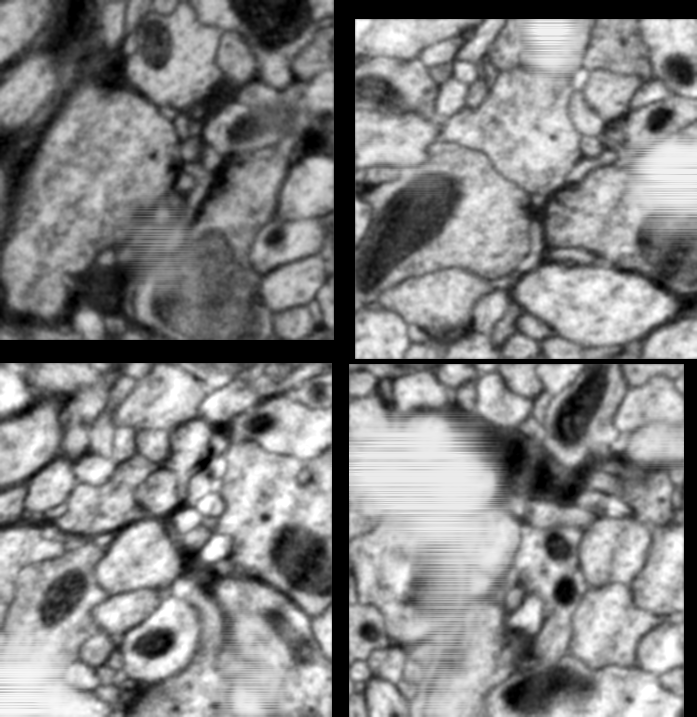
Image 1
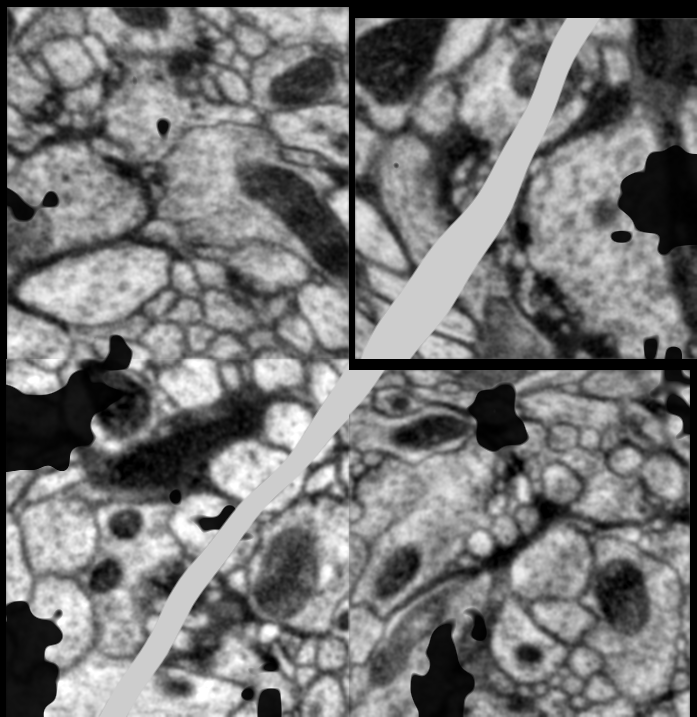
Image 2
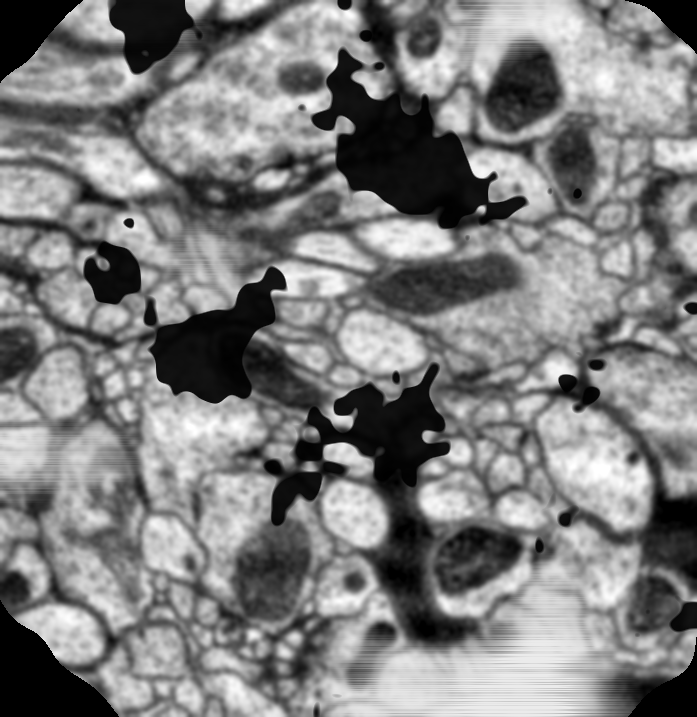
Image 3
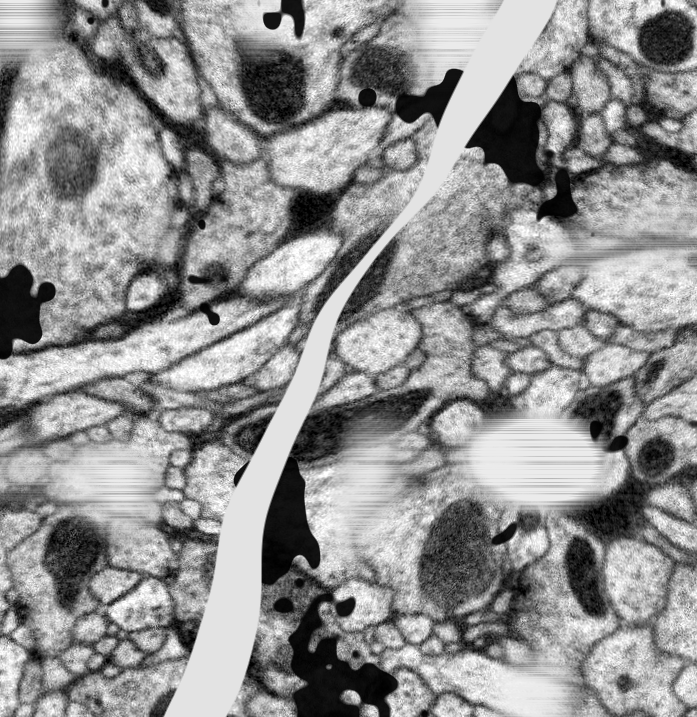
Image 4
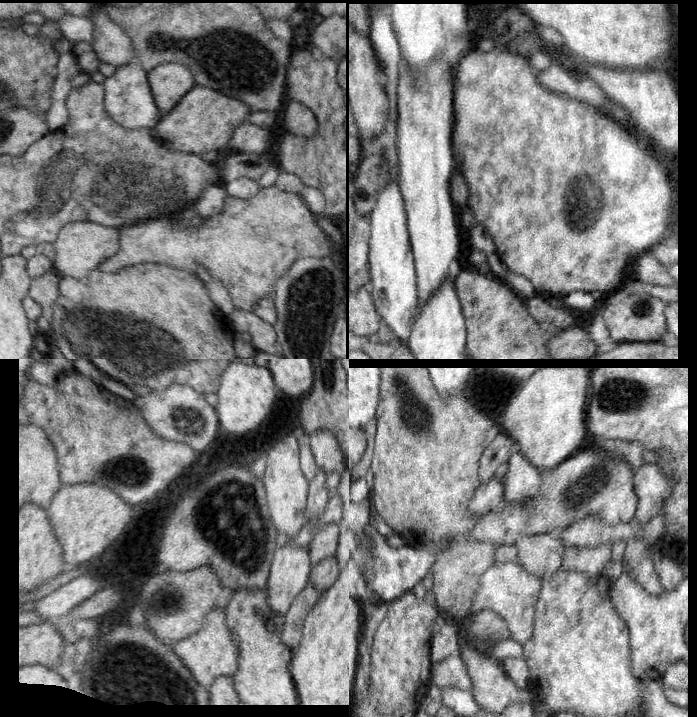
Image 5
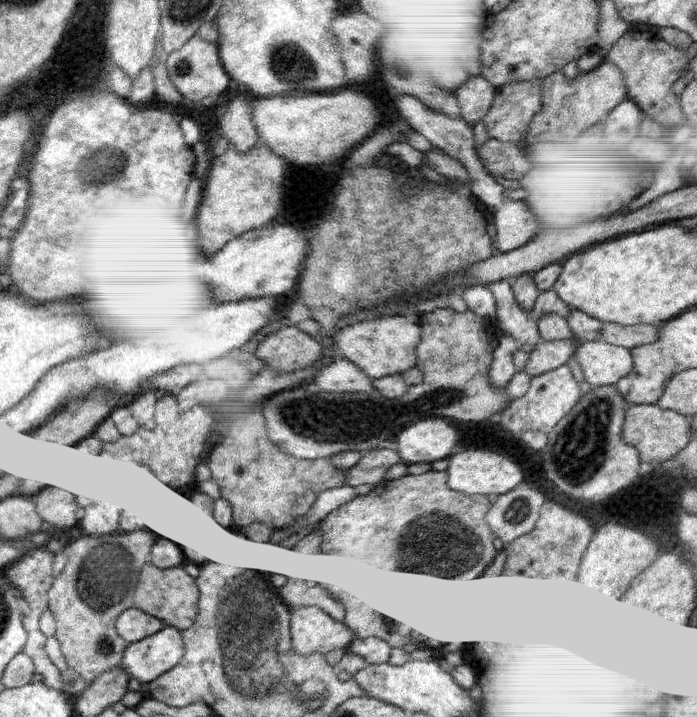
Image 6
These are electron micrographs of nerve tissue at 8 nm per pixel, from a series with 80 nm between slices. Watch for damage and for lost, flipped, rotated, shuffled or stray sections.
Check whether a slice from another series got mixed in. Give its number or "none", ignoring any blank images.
none

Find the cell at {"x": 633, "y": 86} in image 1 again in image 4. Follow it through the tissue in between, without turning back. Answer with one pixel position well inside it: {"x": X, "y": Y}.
{"x": 590, "y": 86}

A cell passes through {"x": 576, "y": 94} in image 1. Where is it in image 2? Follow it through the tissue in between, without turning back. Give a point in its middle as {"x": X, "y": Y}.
{"x": 84, "y": 100}

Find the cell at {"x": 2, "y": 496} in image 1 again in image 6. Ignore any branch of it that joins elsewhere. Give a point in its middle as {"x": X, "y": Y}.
{"x": 17, "y": 518}

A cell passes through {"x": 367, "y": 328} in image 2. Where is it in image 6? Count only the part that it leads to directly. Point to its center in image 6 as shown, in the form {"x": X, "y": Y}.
{"x": 386, "y": 346}

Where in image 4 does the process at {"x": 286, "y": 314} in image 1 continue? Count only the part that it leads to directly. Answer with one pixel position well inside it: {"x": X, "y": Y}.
{"x": 279, "y": 371}

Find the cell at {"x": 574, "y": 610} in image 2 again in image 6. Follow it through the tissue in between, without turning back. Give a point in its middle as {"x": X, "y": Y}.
{"x": 137, "y": 625}

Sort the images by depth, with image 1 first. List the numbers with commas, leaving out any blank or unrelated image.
1, 2, 3, 4, 5, 6

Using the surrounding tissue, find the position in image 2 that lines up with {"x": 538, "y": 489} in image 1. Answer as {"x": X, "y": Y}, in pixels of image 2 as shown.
{"x": 154, "y": 465}

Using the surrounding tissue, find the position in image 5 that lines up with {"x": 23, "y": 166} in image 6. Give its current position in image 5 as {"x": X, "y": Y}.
{"x": 612, "y": 107}

